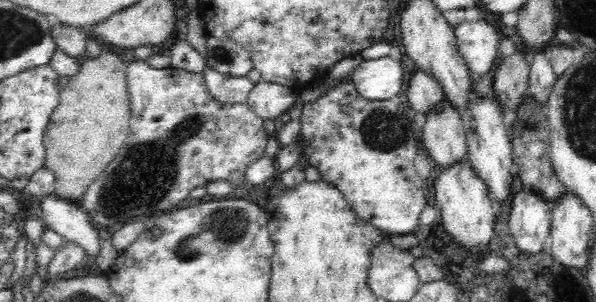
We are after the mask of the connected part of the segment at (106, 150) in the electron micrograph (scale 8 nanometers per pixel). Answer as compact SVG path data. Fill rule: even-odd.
M99 47L98 55L79 58L79 69L60 87L55 107L43 135L44 166L55 176L54 195L65 200L81 197L110 165L130 132L130 98L127 66L120 51Z

